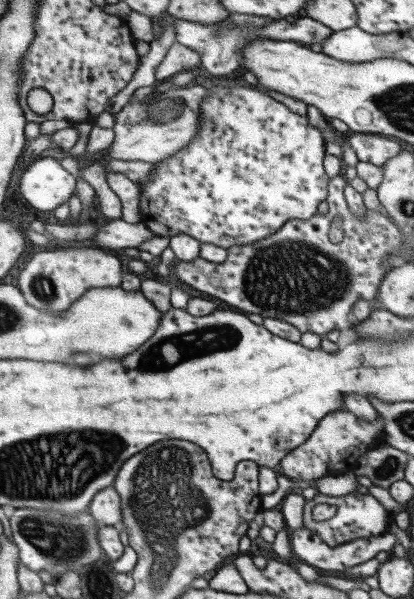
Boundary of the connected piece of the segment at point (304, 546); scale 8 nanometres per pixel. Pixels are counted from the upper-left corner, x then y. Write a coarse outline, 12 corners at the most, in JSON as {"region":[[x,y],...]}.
{"region":[[306,527],[289,531],[292,553],[320,572],[343,571],[389,552],[396,537],[328,546]]}

